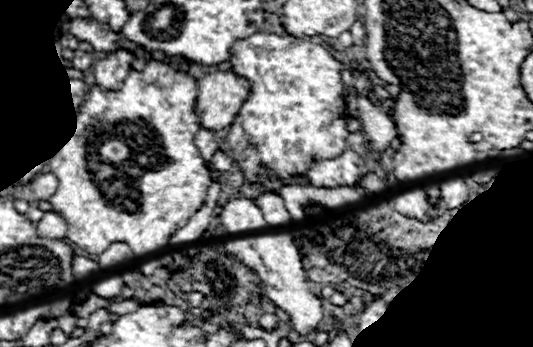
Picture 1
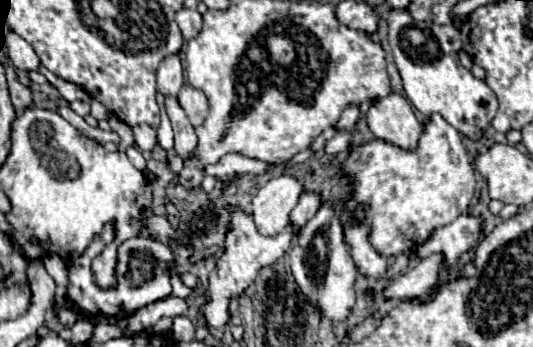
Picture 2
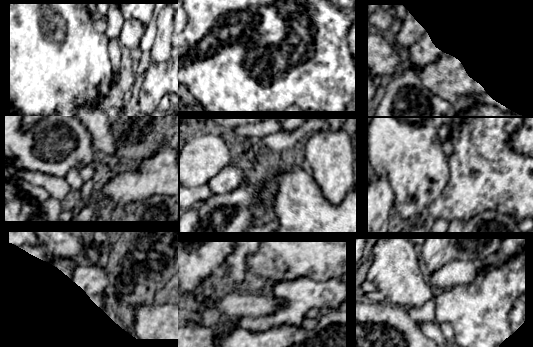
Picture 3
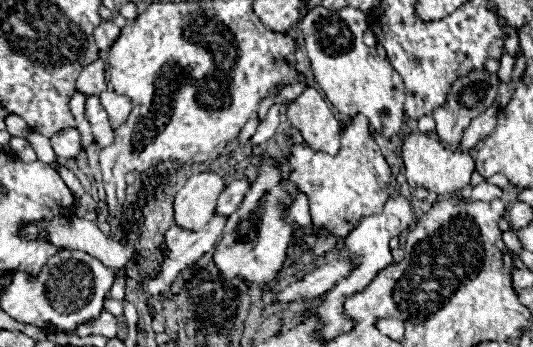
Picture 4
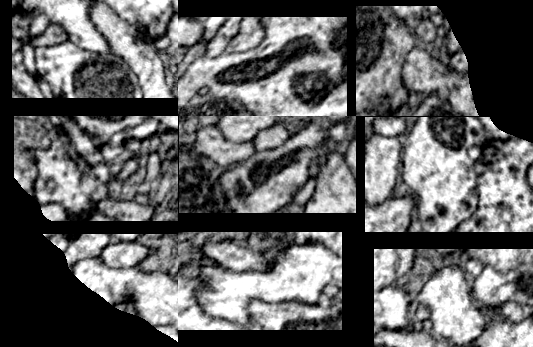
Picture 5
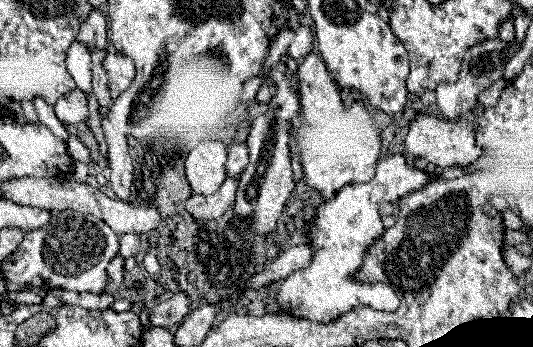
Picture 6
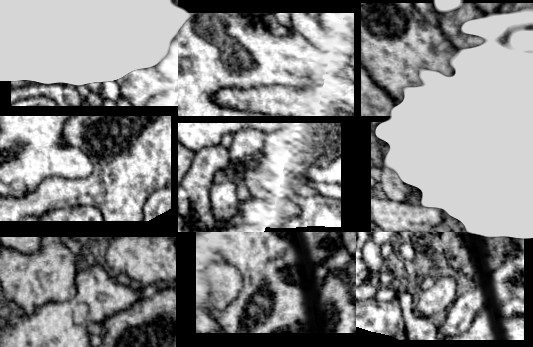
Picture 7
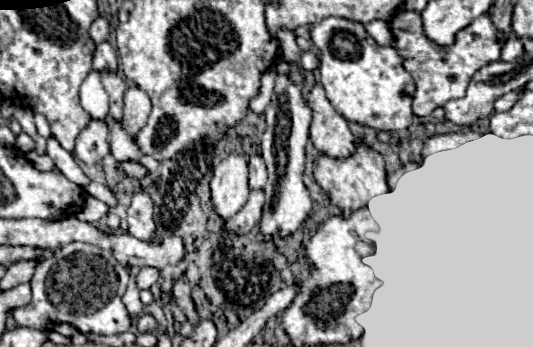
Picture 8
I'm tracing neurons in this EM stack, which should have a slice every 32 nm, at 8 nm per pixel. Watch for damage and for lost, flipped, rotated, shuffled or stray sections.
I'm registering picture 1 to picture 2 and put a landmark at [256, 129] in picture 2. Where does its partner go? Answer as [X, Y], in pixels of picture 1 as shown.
[164, 209]

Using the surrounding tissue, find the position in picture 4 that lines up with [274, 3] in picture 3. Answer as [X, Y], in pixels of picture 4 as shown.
[183, 35]

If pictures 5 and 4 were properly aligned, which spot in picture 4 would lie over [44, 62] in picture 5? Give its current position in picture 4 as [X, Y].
[14, 310]

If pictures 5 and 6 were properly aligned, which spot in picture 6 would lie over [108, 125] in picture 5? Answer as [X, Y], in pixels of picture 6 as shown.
[94, 268]

